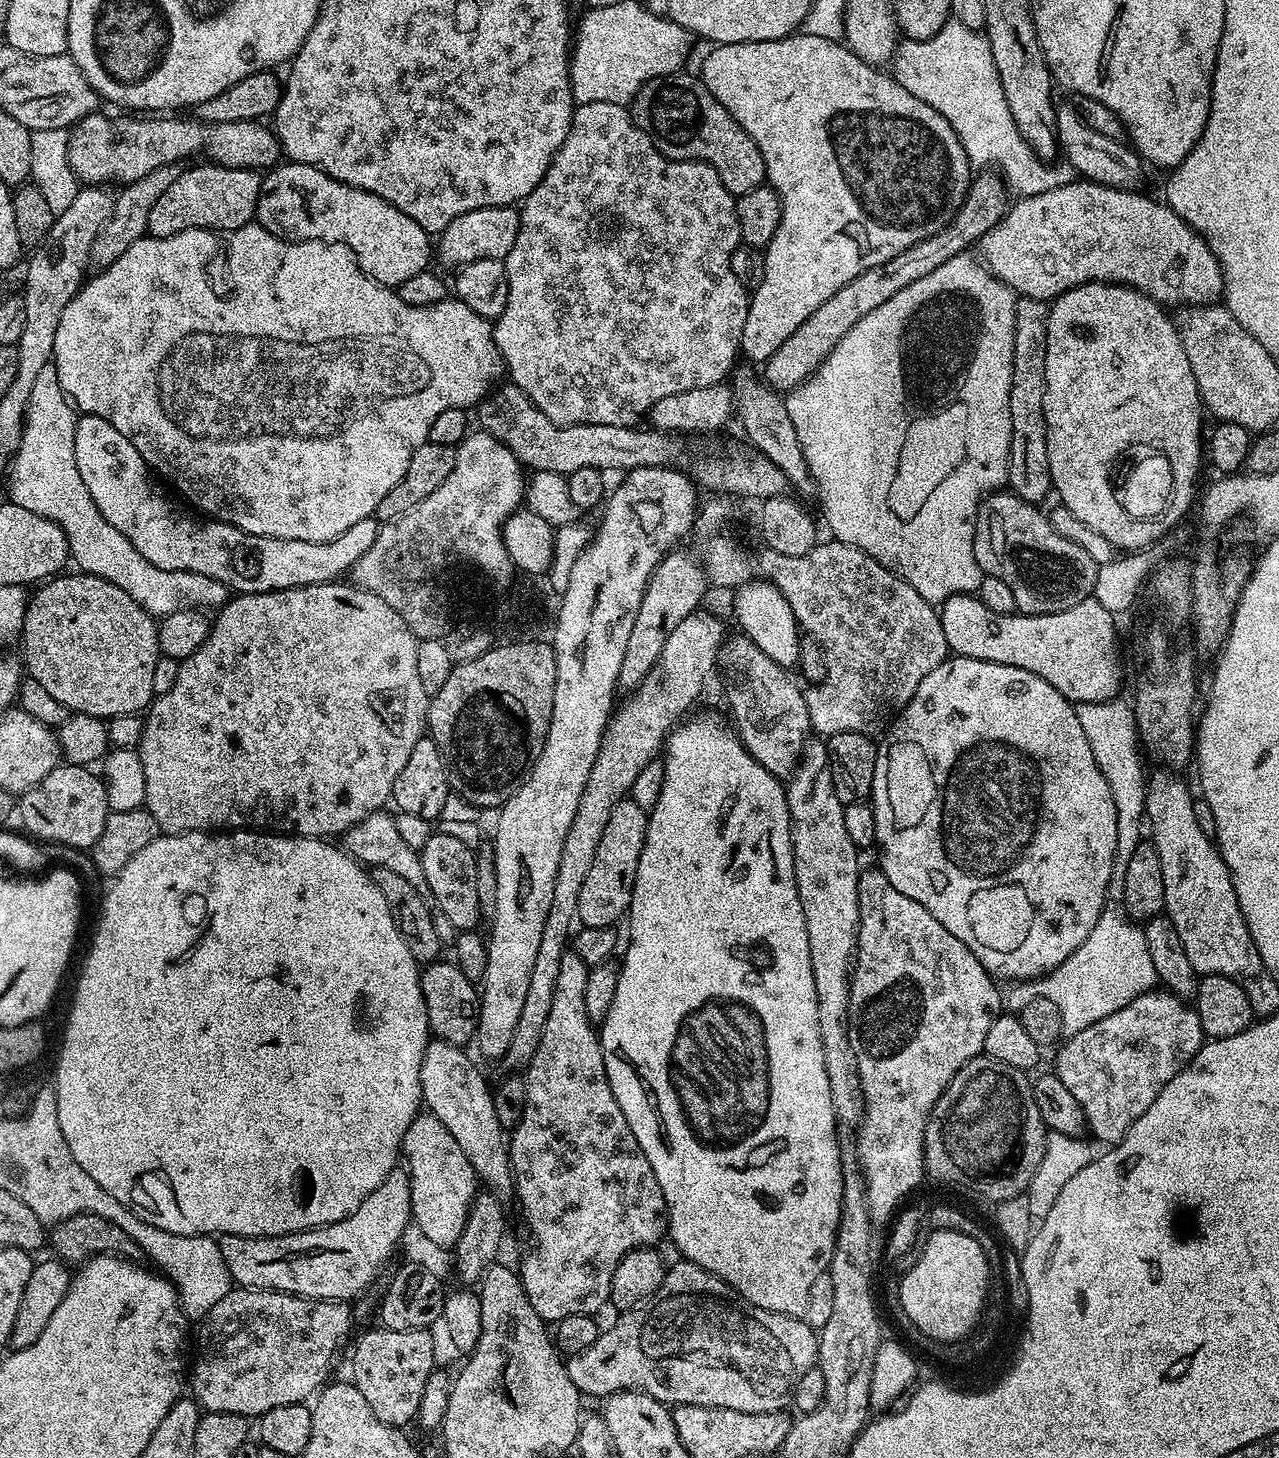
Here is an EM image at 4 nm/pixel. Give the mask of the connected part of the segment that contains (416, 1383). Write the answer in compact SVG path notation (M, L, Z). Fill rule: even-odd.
M376 1326L357 1342L352 1352L351 1384L366 1398L374 1418L392 1428L403 1429L408 1426L404 1424L419 1417L422 1394L436 1360L436 1344L430 1333L428 1328L392 1330Z

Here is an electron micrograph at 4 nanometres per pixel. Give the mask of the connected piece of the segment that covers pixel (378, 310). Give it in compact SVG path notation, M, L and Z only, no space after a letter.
M255 222L233 232L187 228L173 236L149 235L134 242L122 258L95 275L92 281L81 284L80 291L62 310L54 333L52 364L62 390L83 415L106 418L110 426L126 434L149 469L161 481L169 480L194 507L204 511L201 513L205 517L226 522L246 534L298 542L330 542L350 530L354 522L369 519L378 502L402 482L414 450L428 443L434 418L442 410L468 410L471 404L479 405L489 395L492 380L501 379L504 368L494 342L493 321L474 314L466 302L445 298L429 308L410 306L402 302L399 291L366 275L345 244L282 240Z

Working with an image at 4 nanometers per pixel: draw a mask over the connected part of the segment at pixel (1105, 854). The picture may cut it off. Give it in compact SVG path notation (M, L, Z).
M953 655L918 682L914 698L900 709L883 736L884 741L879 741L876 750L870 803L876 823L876 844L880 848L878 864L890 886L906 894L906 898L914 898L918 906L930 910L930 914L934 914L934 918L938 918L938 922L942 922L958 942L965 944L974 958L982 962L988 975L997 981L1035 981L1066 962L1066 958L1086 942L1086 934L1094 930L1094 922L1098 922L1109 899L1108 883L1112 877L1118 838L1114 794L1110 794L1110 785L1106 778L1102 778L1098 762L1094 762L1090 742L1082 731L1082 722L1078 722L1076 704L1058 694L1058 690L1054 690L1050 682L1038 678L1038 674L1030 674L1030 670Z

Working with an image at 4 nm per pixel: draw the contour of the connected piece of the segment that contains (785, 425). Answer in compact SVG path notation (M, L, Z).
M733 367L730 373L730 387L734 397L734 412L738 420L740 416L740 424L748 435L747 443L755 451L770 458L770 462L774 462L774 466L778 466L778 470L786 474L789 485L793 489L815 493L816 483L812 481L812 476L808 472L806 454L802 454L802 444L798 442L794 424L790 422L781 393L769 388L758 375L757 369L755 372L752 368L740 367Z

